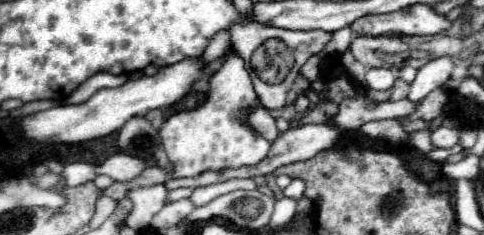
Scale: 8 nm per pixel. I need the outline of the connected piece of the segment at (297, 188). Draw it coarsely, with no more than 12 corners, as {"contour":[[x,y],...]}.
{"contour":[[292,180],[284,190],[284,196],[302,198],[304,182]]}

